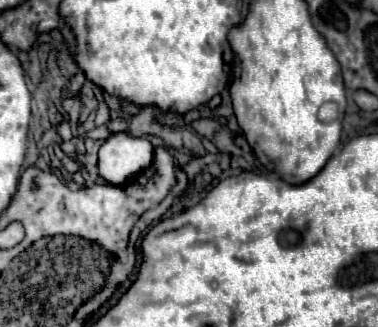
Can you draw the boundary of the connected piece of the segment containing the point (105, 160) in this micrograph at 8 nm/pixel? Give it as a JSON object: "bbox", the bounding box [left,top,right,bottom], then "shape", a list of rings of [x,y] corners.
{"bbox":[98,131,154,185],"shape":[[[128,131],[110,135],[98,153],[98,171],[112,185],[124,185],[154,161],[154,145]]]}

